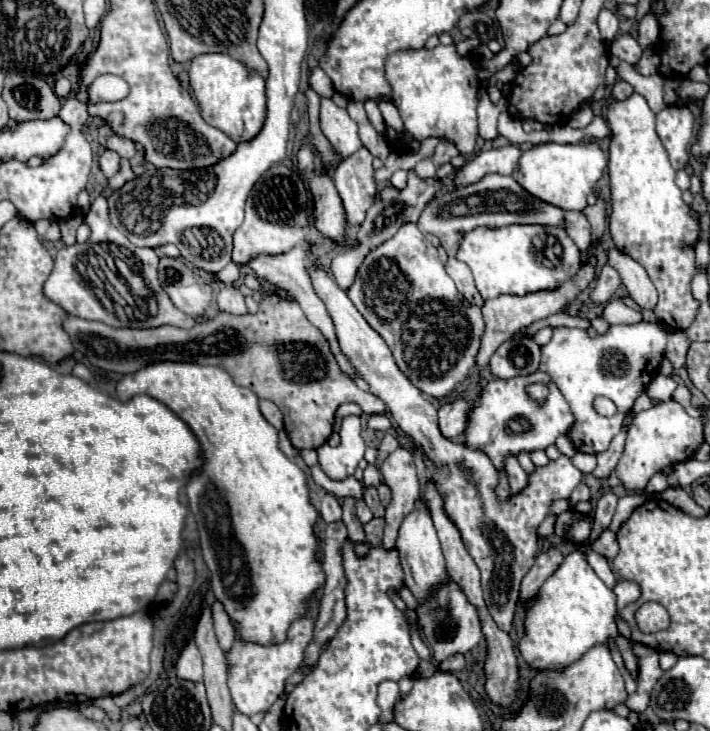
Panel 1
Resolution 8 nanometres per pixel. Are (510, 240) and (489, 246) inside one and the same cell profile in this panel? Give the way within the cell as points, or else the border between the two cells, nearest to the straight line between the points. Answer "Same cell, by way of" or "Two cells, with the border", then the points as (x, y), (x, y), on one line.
Same cell, by way of (499, 246)

